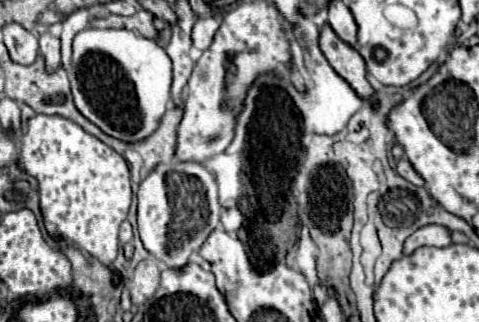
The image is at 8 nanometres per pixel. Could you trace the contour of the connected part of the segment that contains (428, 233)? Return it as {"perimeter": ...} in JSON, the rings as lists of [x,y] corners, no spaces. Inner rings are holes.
{"perimeter":[[[425,225],[417,229],[413,235],[407,237],[405,241],[405,255],[413,253],[417,247],[423,245],[433,245],[433,247],[447,247],[451,243],[451,231],[445,229],[443,225]]]}

